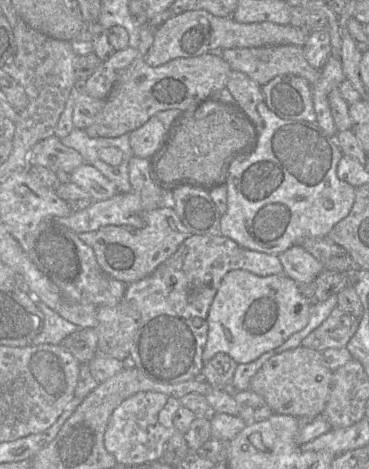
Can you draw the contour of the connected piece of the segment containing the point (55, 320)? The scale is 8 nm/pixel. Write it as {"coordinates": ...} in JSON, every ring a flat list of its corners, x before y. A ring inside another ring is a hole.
{"coordinates":[[37,301,37,306,44,315,44,323,31,345,60,344,66,336,79,329,76,324,64,319,43,302]]}

